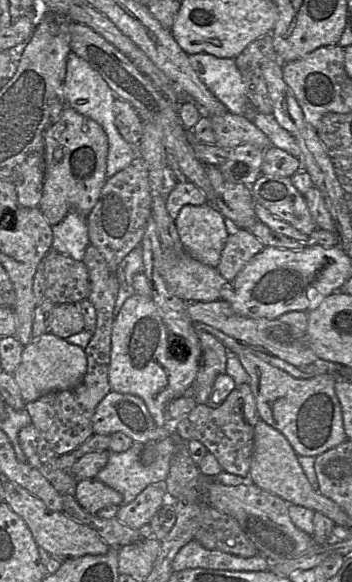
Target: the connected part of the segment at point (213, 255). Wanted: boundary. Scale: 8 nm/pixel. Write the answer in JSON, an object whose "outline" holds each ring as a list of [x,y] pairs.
{"outline":[[[209,203],[186,205],[176,217],[175,226],[184,251],[194,259],[217,268],[229,236],[225,217]]]}

